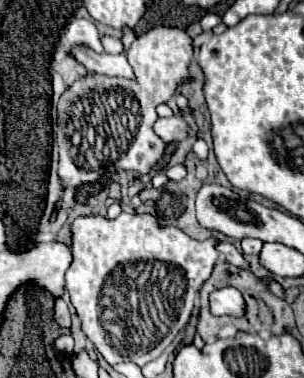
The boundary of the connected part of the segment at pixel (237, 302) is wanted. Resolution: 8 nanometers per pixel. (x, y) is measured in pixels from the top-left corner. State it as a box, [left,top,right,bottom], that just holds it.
[210,287,244,317]

